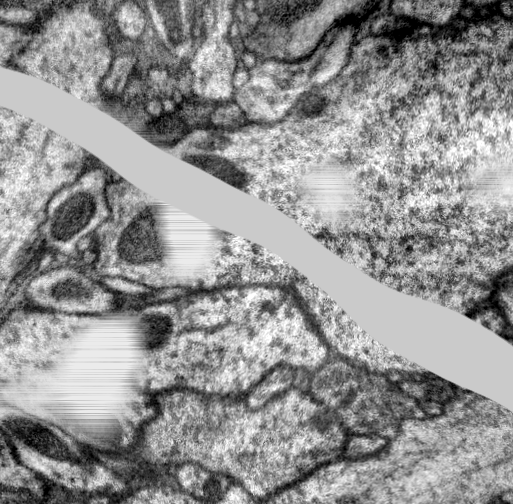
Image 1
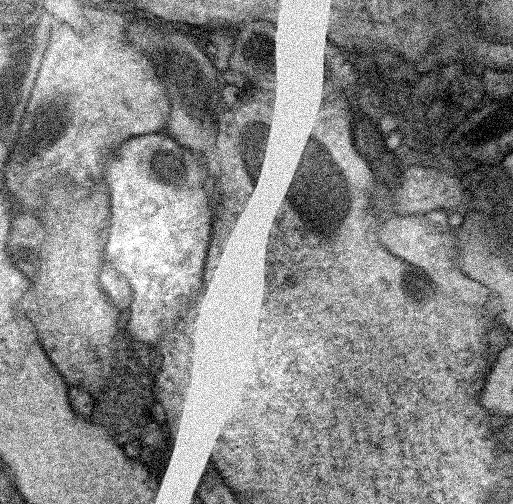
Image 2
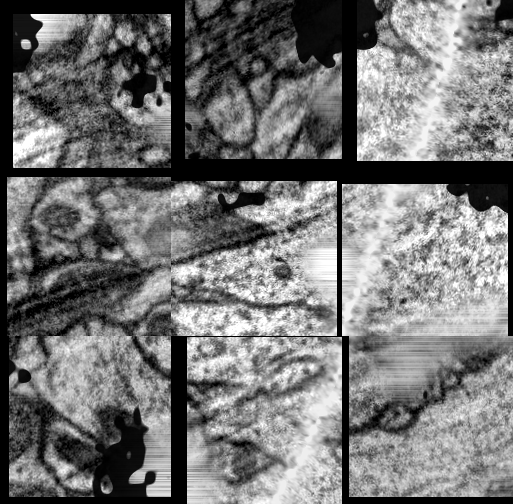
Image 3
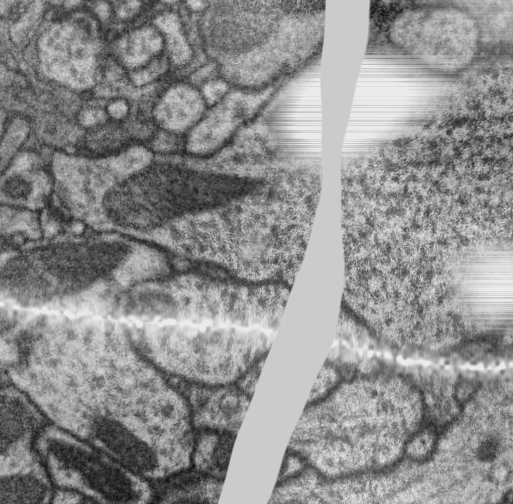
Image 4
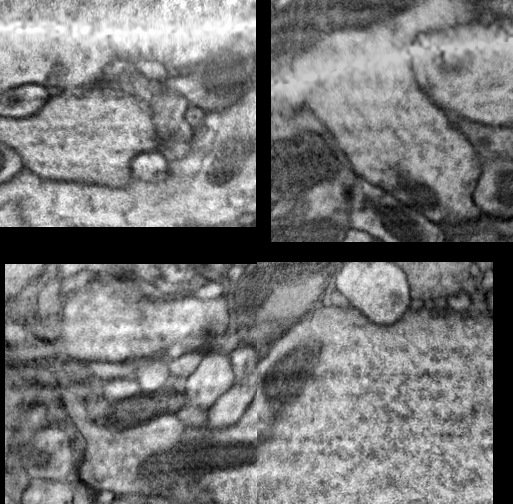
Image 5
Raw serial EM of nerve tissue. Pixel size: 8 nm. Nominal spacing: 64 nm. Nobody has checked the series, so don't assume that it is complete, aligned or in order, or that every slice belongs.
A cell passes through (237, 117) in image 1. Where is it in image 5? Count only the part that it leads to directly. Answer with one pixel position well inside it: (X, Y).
(197, 418)

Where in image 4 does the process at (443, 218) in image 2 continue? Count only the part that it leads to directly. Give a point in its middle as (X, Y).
(215, 89)

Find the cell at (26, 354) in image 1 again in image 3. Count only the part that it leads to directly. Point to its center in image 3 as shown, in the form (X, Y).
(95, 371)

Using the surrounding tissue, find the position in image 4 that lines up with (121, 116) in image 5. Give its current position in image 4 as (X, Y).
(401, 398)

